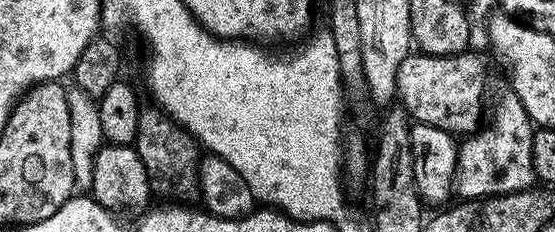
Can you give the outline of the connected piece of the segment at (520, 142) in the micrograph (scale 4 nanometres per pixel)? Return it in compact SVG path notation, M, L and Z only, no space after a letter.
M505 93L492 107L492 120L485 122L475 133L459 144L456 153L454 191L461 200L479 201L495 195L527 191L537 182L532 161L534 124L522 101Z

